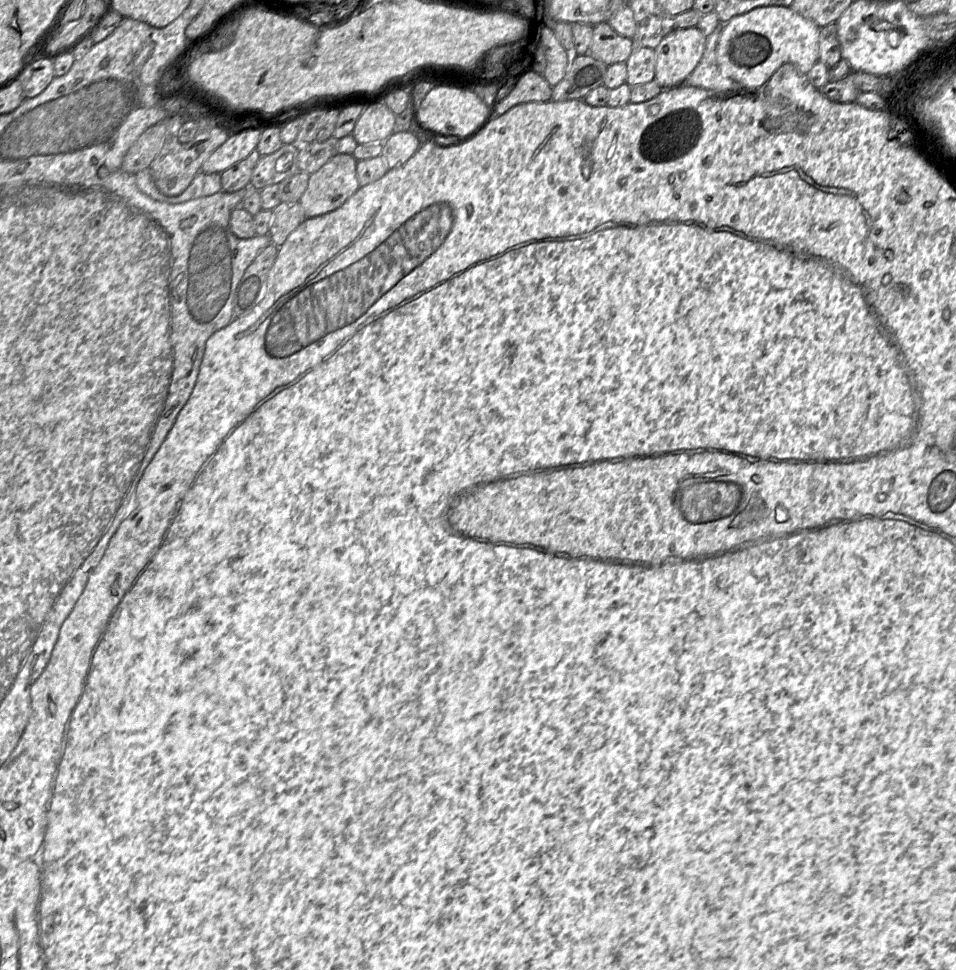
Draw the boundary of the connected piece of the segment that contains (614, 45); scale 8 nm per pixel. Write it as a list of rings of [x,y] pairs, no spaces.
[[[610,22],[596,25],[591,54],[594,58],[610,66],[626,62],[636,48],[635,41],[617,32]]]

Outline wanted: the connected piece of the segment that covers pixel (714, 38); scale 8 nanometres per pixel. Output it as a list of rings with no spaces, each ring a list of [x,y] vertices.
[[[721,26],[707,37],[706,47],[699,64],[681,85],[689,85],[717,92],[734,92],[738,89],[745,89],[725,75],[719,67],[717,44],[720,35]]]

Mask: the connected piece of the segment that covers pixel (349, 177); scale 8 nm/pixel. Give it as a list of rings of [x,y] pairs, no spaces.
[[[336,153],[310,175],[307,190],[300,199],[306,218],[320,216],[339,208],[361,187],[356,172],[357,162],[353,154]]]

